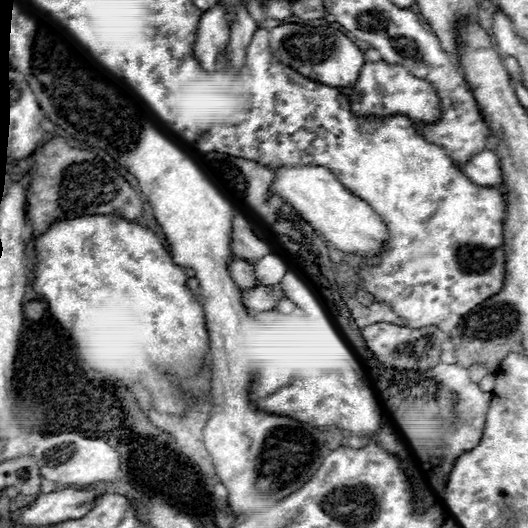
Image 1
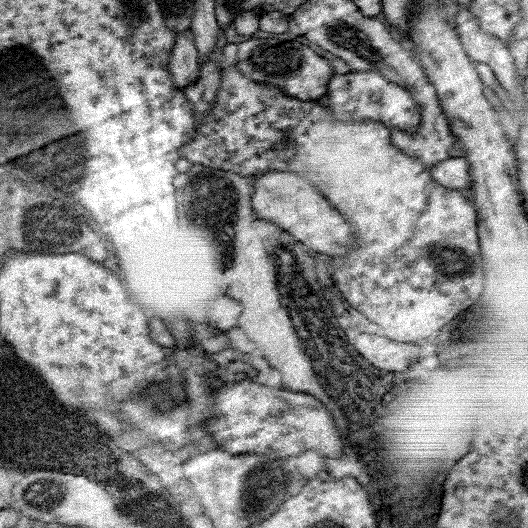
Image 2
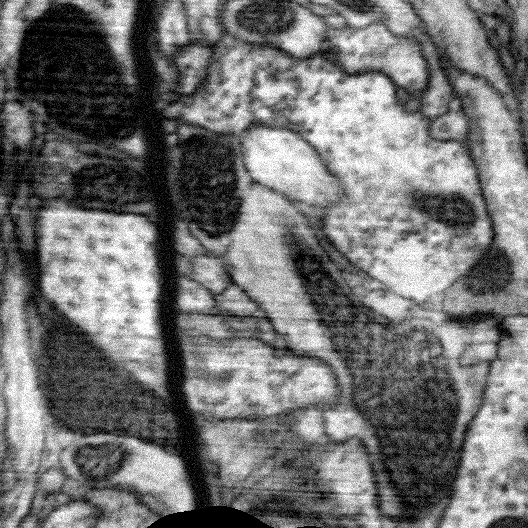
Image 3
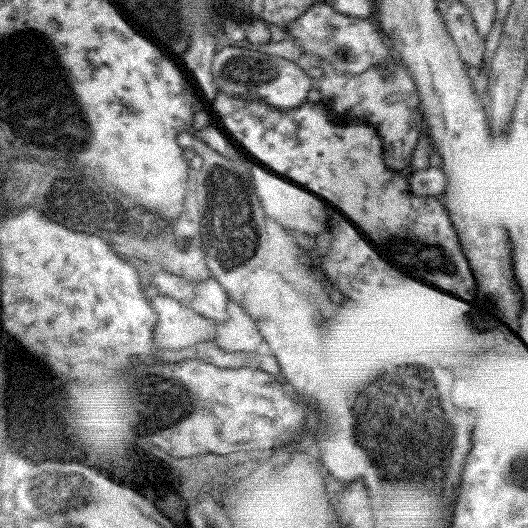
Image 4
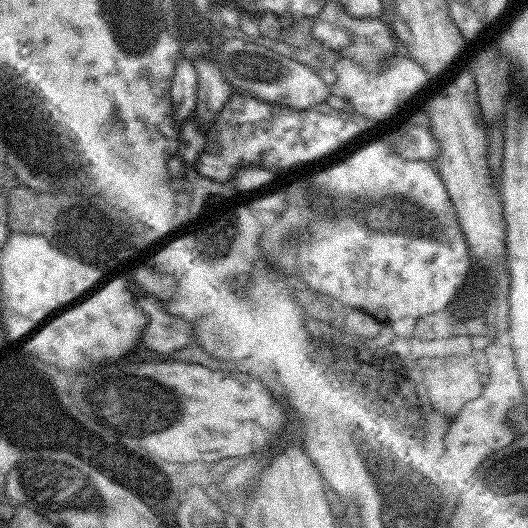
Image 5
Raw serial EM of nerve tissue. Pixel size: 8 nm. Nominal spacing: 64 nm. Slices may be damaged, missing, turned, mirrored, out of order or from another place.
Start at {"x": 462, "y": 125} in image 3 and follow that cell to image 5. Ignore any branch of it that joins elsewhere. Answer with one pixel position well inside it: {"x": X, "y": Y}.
{"x": 419, "y": 144}

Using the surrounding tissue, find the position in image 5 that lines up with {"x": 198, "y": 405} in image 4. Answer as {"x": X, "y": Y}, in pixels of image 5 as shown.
{"x": 191, "y": 409}

